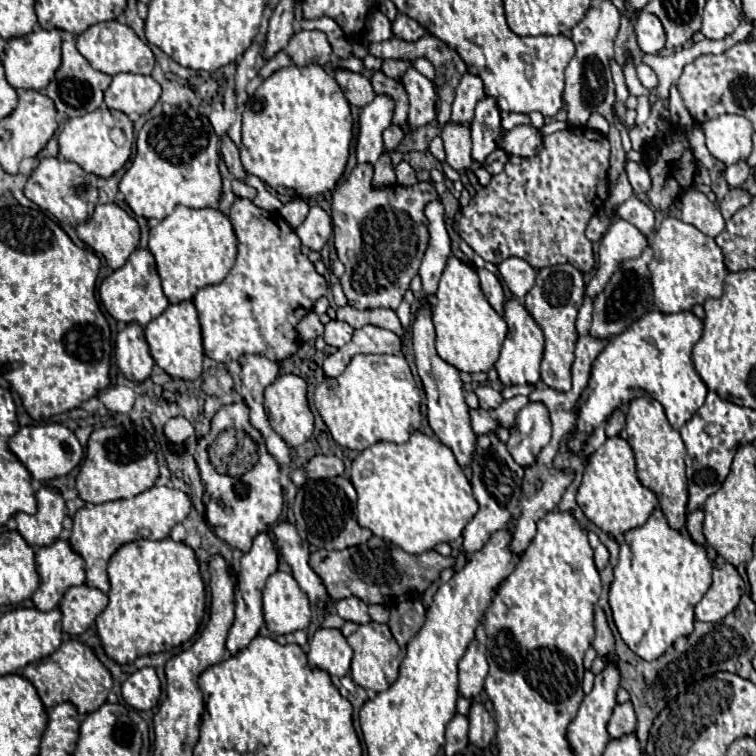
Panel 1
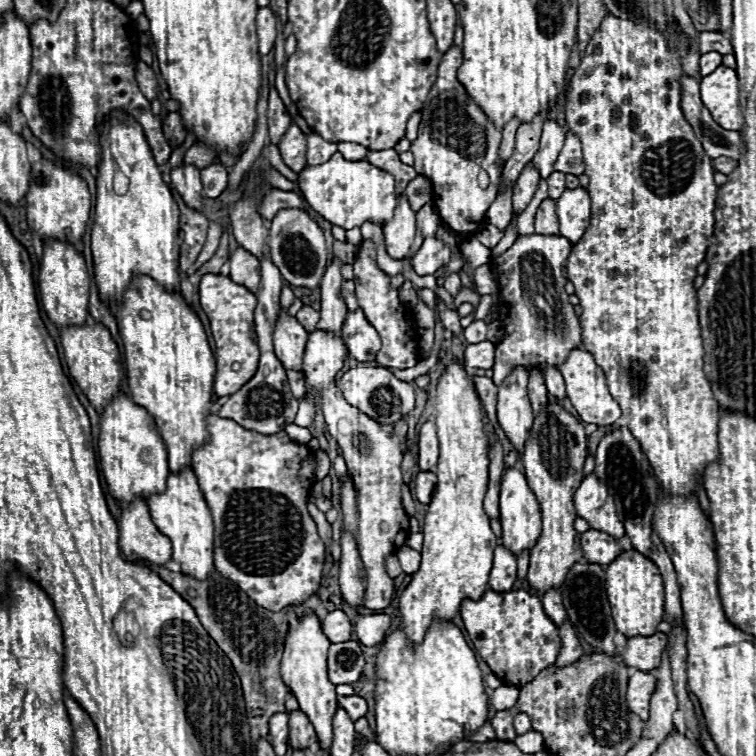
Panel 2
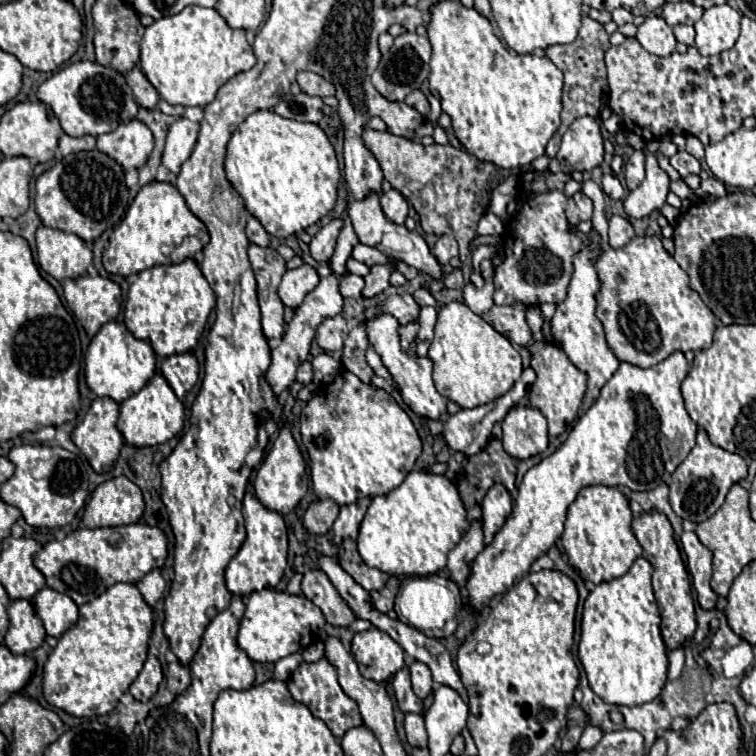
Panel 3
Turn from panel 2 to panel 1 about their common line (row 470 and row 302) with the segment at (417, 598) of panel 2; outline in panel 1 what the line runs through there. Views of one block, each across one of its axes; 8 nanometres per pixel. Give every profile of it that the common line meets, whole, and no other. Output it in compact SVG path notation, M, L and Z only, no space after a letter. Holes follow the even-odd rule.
M456 256L448 258L436 290L432 320L436 328L436 350L442 360L452 364L460 372L470 374L488 372L494 366L508 328L502 316L488 304L486 296L482 294L480 280L472 264L466 264Z

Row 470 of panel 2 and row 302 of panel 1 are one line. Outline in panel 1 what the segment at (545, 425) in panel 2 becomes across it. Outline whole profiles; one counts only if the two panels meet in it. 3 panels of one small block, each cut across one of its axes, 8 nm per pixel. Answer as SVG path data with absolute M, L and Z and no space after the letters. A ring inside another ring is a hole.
M556 264L538 270L536 284L526 294L526 308L546 336L546 348L540 366L542 382L560 392L568 392L570 388L570 366L574 362L574 346L578 340L574 322L578 308L584 302L584 288L586 284L578 268L574 268L572 264Z

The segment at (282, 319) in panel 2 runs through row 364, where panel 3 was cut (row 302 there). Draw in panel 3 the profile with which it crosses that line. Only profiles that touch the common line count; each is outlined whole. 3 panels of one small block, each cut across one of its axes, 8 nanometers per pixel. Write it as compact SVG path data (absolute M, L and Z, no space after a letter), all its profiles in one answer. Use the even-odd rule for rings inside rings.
M302 264L300 268L286 270L286 274L282 276L282 282L278 286L278 294L286 306L298 308L302 304L304 296L310 290L314 290L318 282L320 282L320 276L318 276L316 268L310 264Z

